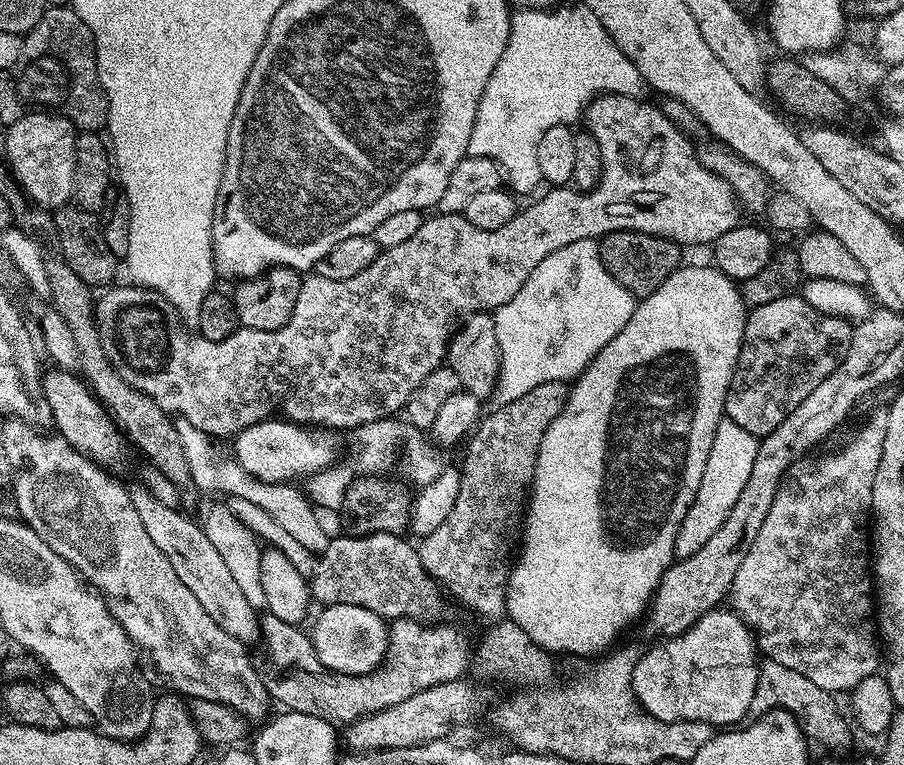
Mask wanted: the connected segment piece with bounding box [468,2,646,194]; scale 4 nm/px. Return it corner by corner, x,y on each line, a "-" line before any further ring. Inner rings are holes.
582,2
557,6
551,10
520,8
511,13
512,25
506,50
486,82
486,90
478,102
478,114
474,118
474,130
470,134
468,155
490,158
506,173
506,184
513,193
535,193
542,181
538,170
538,142
550,126
575,125
575,120
585,115
586,109
597,96
639,97
646,85
638,66
616,44
614,38
602,26
602,22

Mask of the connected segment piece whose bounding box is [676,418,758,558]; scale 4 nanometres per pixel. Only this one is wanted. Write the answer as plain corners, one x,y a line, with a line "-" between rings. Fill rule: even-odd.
730,419
720,421
714,434
714,446
710,446
710,458
706,458
706,470
702,470
702,482
694,494
694,502
686,510
686,518
682,518
682,526
676,535
676,556
683,558
694,554
726,522
726,514
734,510
734,502
738,502
738,494
742,494
742,486
750,478
750,469
754,467
754,458
758,454
757,437
751,436
738,422

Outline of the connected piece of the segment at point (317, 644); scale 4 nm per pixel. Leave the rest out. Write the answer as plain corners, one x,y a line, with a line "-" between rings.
330,604
319,609
320,613
311,621
310,635
312,645
318,654
318,662
338,674
350,674
351,676
361,676
367,672
372,672
380,667
388,654
388,630
389,625
378,614
366,610
357,604

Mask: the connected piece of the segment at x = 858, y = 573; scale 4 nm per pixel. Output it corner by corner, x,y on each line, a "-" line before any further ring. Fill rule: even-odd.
887,411
876,412
860,428
860,433
849,444
841,446
837,452
824,456
809,472
793,471
781,484
774,498
774,506
770,506
770,514
766,514
766,522
762,522
762,530
758,530
758,538
754,538
754,546
746,554
742,566
738,566
738,574
734,574
734,582
730,593
730,608
748,624
758,637
758,648
767,659
778,662
790,670
798,670
798,674
810,678
810,682
822,686
822,690
833,694
841,694
854,690
868,676
877,675
882,664
882,644
878,639
878,624
874,619
874,576
870,571
870,509
872,491
874,490
874,474
878,474
878,462
882,462
882,442
886,442

